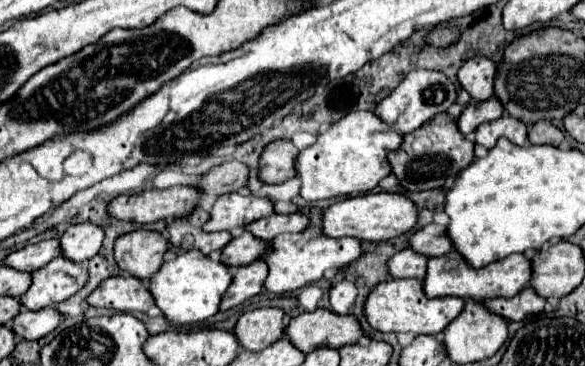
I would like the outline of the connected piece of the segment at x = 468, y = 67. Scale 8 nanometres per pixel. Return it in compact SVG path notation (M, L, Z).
M475 56L467 60L459 70L461 86L471 94L473 100L489 100L493 96L493 80L497 74L497 64L487 56Z

